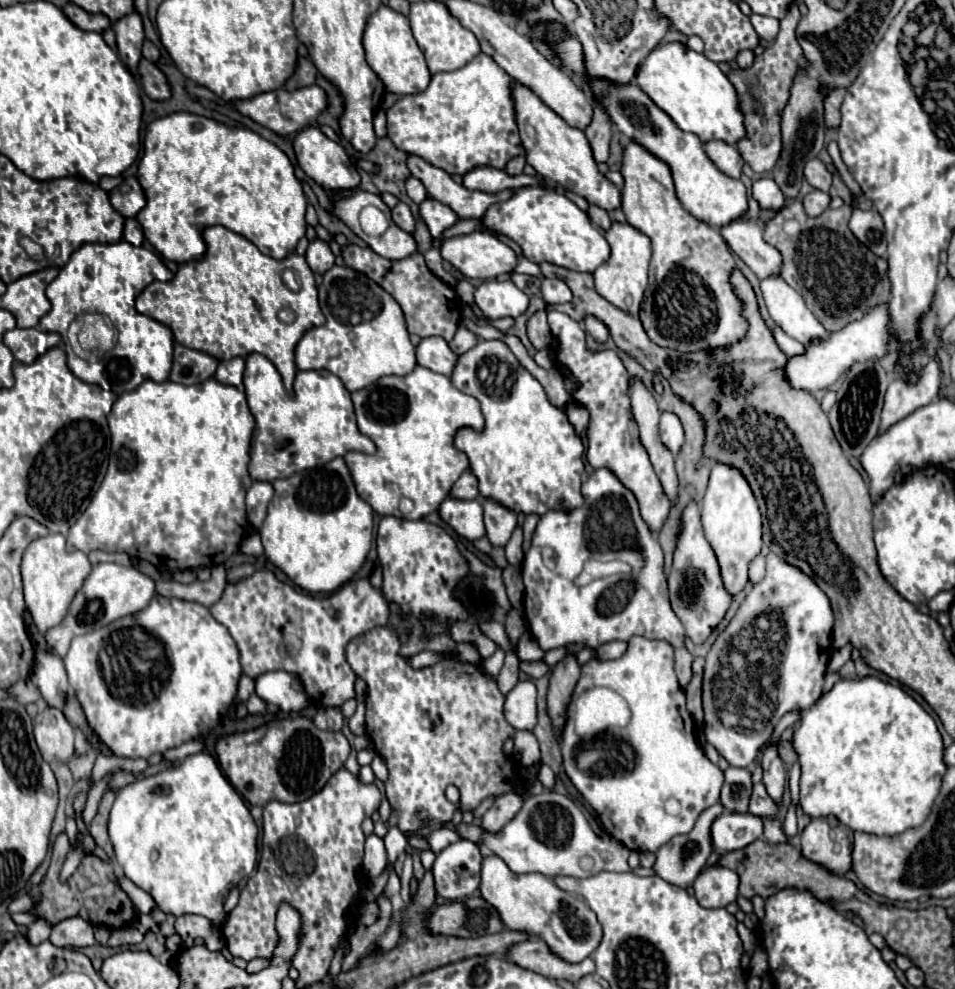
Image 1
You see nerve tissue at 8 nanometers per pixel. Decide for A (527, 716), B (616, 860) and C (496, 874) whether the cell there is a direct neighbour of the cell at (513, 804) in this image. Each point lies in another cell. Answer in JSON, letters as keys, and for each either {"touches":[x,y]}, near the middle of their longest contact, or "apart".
{"A":"apart","B":{"touches":[508,822]},"C":"apart"}

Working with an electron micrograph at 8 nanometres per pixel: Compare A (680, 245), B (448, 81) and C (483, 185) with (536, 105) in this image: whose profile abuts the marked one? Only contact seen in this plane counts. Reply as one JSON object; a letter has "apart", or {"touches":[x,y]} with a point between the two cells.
{"A":{"touches":[620,197]},"B":{"touches":[516,120]},"C":{"touches":[543,178]}}

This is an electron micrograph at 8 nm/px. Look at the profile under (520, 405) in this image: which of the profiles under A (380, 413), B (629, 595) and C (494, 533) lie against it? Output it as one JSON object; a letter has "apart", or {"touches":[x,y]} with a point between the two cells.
{"A":{"touches":[467,425]},"B":{"touches":[570,508]},"C":{"touches":[501,504]}}

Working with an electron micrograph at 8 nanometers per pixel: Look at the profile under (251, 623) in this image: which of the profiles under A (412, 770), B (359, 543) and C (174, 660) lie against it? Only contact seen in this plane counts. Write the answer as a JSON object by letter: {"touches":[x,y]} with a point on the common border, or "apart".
{"A":{"touches":[353,639]},"B":{"touches":[321,593]},"C":{"touches":[230,635]}}

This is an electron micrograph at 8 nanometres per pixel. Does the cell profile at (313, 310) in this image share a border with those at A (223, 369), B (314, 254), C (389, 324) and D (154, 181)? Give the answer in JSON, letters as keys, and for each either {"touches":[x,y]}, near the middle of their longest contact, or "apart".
{"A":{"touches":[232,358]},"B":{"touches":[309,265]},"C":{"touches":[309,328]},"D":{"touches":[239,234]}}

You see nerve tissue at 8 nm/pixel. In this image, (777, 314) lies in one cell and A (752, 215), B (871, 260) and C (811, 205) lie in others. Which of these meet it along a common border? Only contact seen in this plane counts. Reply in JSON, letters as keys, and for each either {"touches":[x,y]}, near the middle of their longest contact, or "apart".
{"A":{"touches":[770,275]},"B":{"touches":[804,301]},"C":"apart"}

